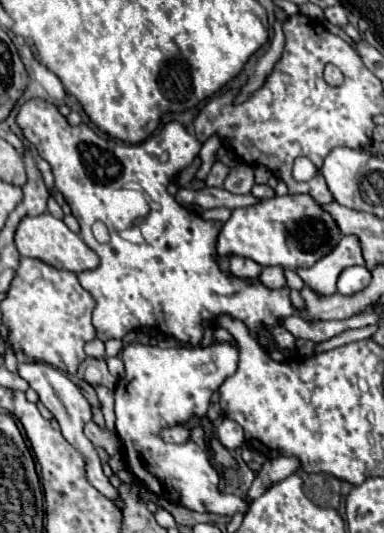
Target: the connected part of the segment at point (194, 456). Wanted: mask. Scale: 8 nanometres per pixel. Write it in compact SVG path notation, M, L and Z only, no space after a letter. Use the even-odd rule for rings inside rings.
M217 342L209 348L185 348L185 346L177 346L177 348L167 348L161 350L157 346L147 346L147 344L129 344L127 348L121 350L121 360L125 364L125 374L123 380L125 384L125 394L115 394L114 412L117 416L115 420L115 428L119 438L123 440L123 458L125 464L129 466L129 470L149 488L149 492L159 494L161 498L169 500L169 502L177 502L183 504L189 510L195 512L213 512L213 514L229 514L233 516L237 510L245 512L247 510L247 502L243 498L235 498L235 496L227 496L219 492L219 474L213 468L208 453L198 447L193 441L184 444L167 444L161 440L159 432L163 428L171 428L177 424L185 424L189 422L193 416L203 418L207 414L209 408L209 400L211 394L219 388L219 384L223 384L225 378L229 378L231 374L235 374L237 368L237 344L227 344L227 342ZM137 460L141 462L143 470L147 474L139 474L137 472Z

